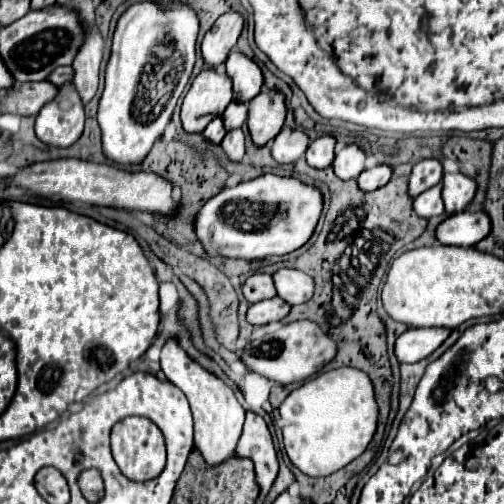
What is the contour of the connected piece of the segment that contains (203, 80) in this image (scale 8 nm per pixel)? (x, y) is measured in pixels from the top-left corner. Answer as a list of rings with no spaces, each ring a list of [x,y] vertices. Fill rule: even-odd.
[[[205,68],[193,80],[183,106],[181,106],[181,124],[187,134],[197,134],[205,130],[205,126],[221,116],[225,108],[233,102],[231,82],[227,74],[219,74],[217,70]]]

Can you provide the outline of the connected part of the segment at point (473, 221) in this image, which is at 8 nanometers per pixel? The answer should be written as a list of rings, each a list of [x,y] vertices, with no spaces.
[[[461,212],[447,216],[435,230],[435,238],[449,246],[475,246],[489,234],[489,216],[485,212]]]

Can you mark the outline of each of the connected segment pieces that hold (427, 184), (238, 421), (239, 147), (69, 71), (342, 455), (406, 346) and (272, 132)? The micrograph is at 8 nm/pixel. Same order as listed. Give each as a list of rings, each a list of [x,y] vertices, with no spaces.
[[[435,158],[421,160],[413,166],[413,172],[409,176],[409,192],[407,194],[411,198],[417,198],[421,192],[439,184],[441,178],[443,178],[443,166],[439,160],[435,160]]]
[[[169,340],[161,348],[161,370],[189,400],[189,406],[193,410],[193,422],[195,422],[195,448],[203,454],[205,462],[209,466],[219,466],[221,462],[233,458],[245,422],[245,408],[237,402],[233,390],[225,386],[225,382],[221,382],[217,376],[213,376],[197,362],[193,362],[177,346],[175,340]]]
[[[233,130],[229,134],[225,134],[223,142],[221,142],[223,152],[227,154],[227,158],[231,162],[241,162],[245,156],[245,146],[243,146],[243,132],[241,130]]]
[[[59,66],[57,70],[53,70],[53,72],[49,74],[49,80],[51,80],[53,84],[57,84],[57,86],[61,86],[61,84],[65,84],[65,82],[73,82],[73,68],[71,68],[71,66]]]
[[[347,366],[323,372],[295,388],[279,406],[283,444],[289,460],[307,476],[329,476],[369,446],[377,428],[373,384],[361,370]]]
[[[409,328],[395,340],[395,356],[407,364],[423,360],[443,344],[449,332],[447,328]]]
[[[281,92],[259,94],[249,102],[249,134],[255,146],[265,146],[273,140],[285,122],[285,102]]]

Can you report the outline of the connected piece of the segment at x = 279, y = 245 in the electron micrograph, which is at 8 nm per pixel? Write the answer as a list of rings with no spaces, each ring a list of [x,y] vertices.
[[[263,174],[255,180],[241,182],[233,188],[225,188],[213,198],[209,198],[197,218],[195,218],[195,234],[203,244],[209,256],[225,256],[225,258],[243,258],[243,260],[263,260],[269,256],[283,256],[297,248],[301,248],[315,230],[319,214],[323,210],[323,200],[317,188],[301,184],[295,178],[281,178],[275,174]]]

